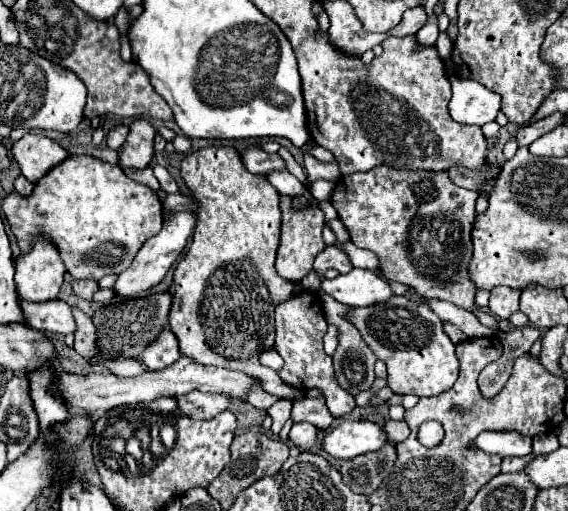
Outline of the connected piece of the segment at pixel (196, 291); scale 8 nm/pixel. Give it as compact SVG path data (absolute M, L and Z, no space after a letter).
M205 147L187 155L181 161L181 177L189 187L193 199L199 203L193 241L189 245L189 251L177 263L173 271L173 285L169 289L173 293L169 327L179 339L181 353L199 365L249 373L251 377L261 379L263 389L271 395L301 399L293 387L287 389L287 385L273 369L259 363L259 355L271 349L275 343L275 307L303 289L301 285L285 281L275 271L275 255L281 233L279 191L261 175L249 173L241 163L241 155L233 147Z

